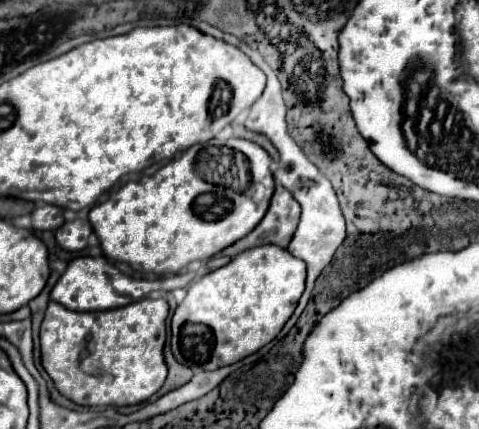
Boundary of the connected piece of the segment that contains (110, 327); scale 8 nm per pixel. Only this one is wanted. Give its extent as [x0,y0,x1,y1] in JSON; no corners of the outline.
[40,299,169,405]

